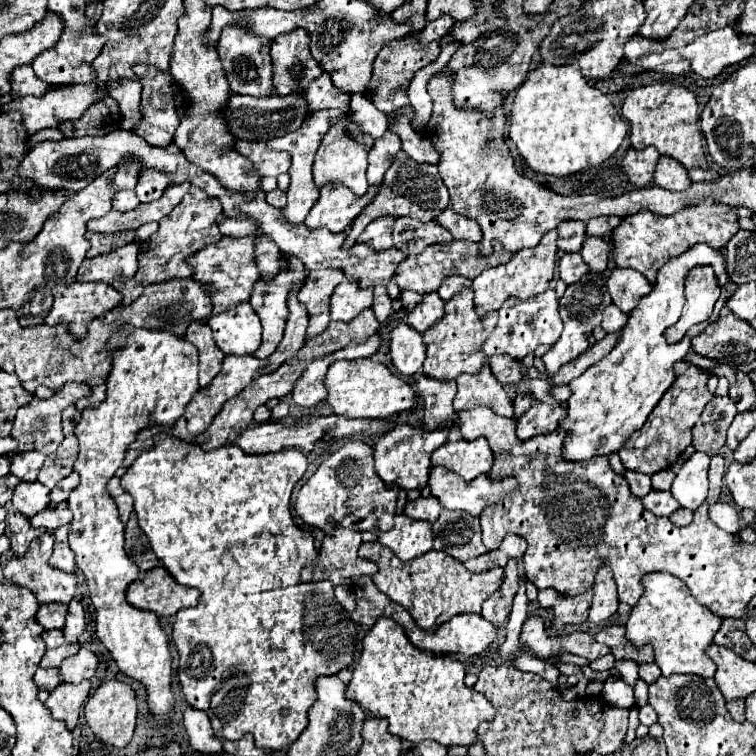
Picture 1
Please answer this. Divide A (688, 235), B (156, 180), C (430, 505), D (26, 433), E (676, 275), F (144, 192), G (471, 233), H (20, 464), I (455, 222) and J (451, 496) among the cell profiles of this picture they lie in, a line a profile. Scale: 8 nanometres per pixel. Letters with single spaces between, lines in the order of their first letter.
A
B F
C
D
E
G I
H
J

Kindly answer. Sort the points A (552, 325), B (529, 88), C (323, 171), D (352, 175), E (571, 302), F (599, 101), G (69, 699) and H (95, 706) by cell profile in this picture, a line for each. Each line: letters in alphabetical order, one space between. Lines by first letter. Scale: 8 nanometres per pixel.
A
B F
C D
E
G
H

